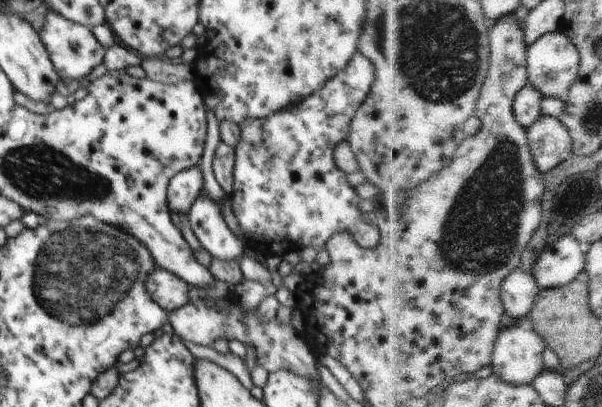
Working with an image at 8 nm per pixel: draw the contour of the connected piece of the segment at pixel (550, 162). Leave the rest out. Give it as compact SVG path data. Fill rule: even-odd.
M543 115L528 129L531 149L539 170L546 175L565 163L574 151L574 140L562 119Z

